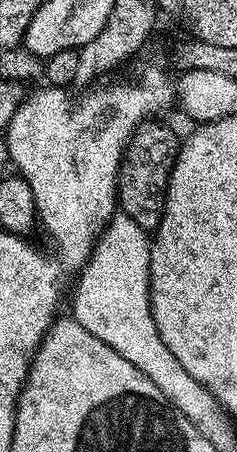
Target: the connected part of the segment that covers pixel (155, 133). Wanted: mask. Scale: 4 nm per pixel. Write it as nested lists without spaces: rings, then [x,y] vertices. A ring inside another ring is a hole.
[[[146,120],[134,131],[134,135],[128,140],[128,146],[124,148],[124,157],[120,160],[120,176],[118,178],[119,208],[130,219],[134,219],[134,223],[138,223],[138,227],[149,231],[156,230],[160,225],[164,214],[164,200],[168,194],[168,180],[182,144],[181,134],[176,134],[170,126],[163,125],[160,121],[163,120]]]

